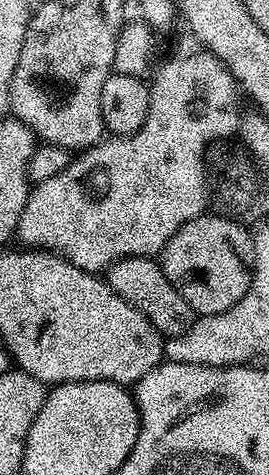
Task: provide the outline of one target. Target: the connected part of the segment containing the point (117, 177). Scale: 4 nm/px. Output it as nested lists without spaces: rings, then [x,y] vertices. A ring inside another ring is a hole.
[[[198,52],[175,57],[160,67],[149,85],[150,105],[141,129],[131,136],[100,140],[84,157],[76,156],[65,171],[38,182],[28,192],[17,237],[28,241],[28,246],[58,251],[78,269],[98,274],[127,257],[158,258],[177,230],[208,212],[213,190],[204,184],[204,138],[229,133],[235,127],[235,101],[241,95],[230,70],[212,53]]]

